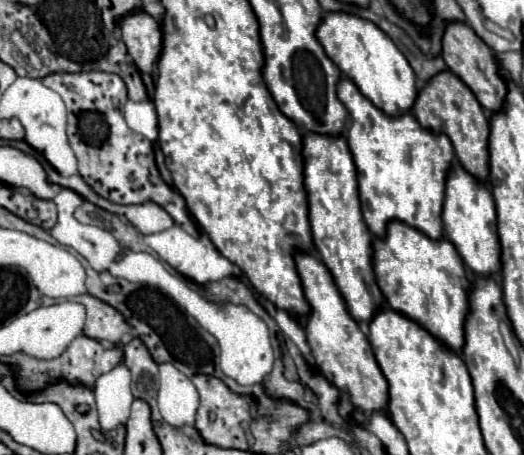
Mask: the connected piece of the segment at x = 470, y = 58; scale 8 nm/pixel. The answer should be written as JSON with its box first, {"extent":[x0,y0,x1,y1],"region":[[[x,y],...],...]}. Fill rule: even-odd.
{"extent":[441,22,507,112],"region":[[[447,22],[441,38],[441,56],[449,66],[449,70],[457,74],[471,88],[471,92],[475,94],[475,98],[483,108],[487,108],[489,112],[495,112],[503,106],[507,86],[497,76],[499,62],[495,60],[495,52],[465,22]]]}

